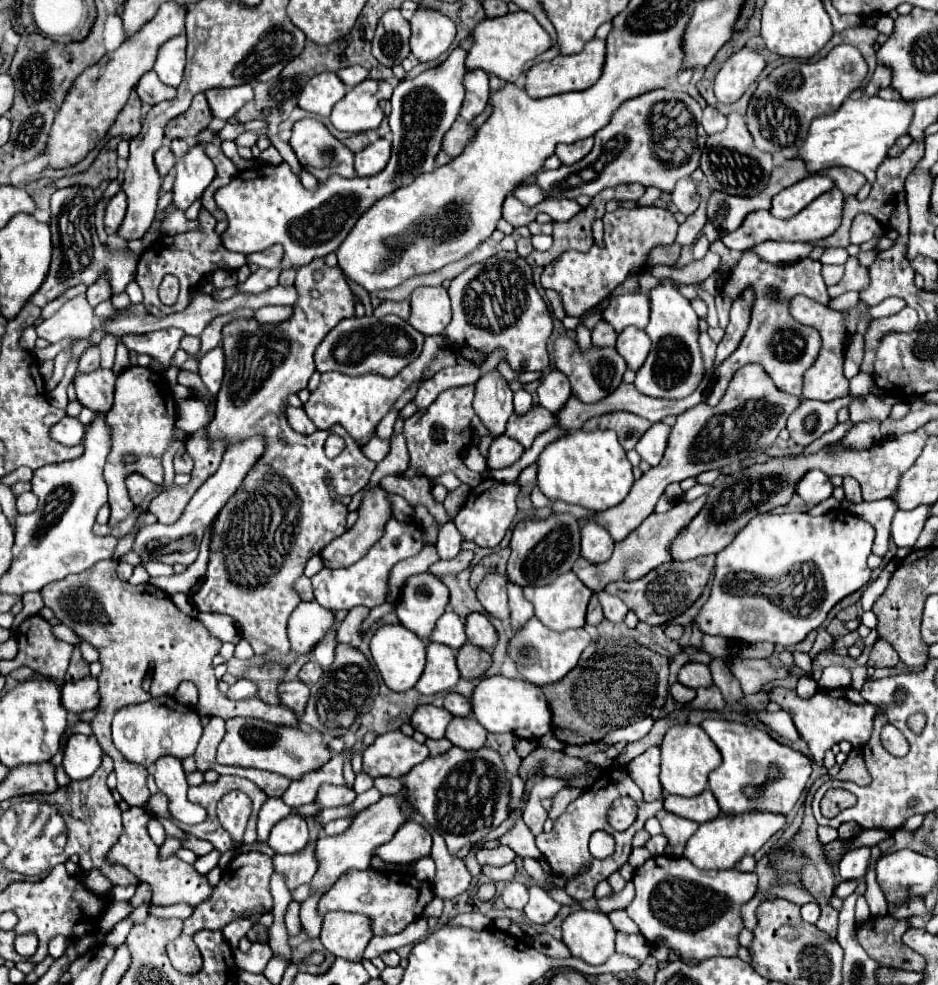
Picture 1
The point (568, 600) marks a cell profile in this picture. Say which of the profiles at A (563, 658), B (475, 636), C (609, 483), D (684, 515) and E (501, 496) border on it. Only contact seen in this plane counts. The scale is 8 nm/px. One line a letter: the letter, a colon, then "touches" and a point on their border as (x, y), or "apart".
A: touches (555, 630)
B: apart
C: apart
D: touches (581, 581)
E: apart

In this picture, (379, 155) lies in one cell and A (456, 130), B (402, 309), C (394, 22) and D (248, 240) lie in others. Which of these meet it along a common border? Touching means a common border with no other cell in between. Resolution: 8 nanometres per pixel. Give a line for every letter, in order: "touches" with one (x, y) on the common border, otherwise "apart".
A: apart
B: apart
C: apart
D: touches (383, 167)

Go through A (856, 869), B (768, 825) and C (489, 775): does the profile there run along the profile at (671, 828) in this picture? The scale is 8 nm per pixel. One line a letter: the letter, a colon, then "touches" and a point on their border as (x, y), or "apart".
A: apart
B: touches (692, 834)
C: apart

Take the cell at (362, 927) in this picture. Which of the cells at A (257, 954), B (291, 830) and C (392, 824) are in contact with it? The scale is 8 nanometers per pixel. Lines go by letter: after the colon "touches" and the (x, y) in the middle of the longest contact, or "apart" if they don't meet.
A: apart
B: apart
C: touches (321, 926)

